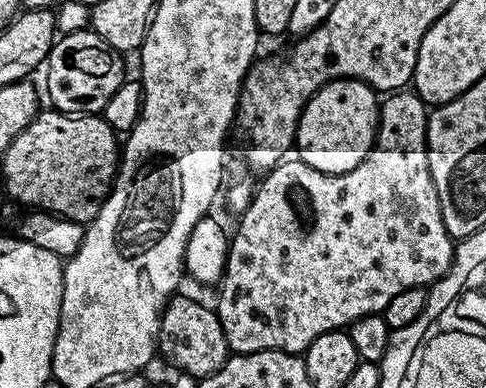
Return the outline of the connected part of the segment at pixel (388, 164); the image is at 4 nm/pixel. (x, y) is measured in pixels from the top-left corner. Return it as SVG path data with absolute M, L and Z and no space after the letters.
M394 91L387 97L390 98L388 98L387 101L383 100L378 110L378 133L374 137L374 146L370 148L366 158L352 171L348 171L347 173L321 173L312 167L308 167L301 159L293 159L294 161L286 159L275 165L273 169L269 170L269 172L263 176L266 178L264 178L262 182L260 180L257 182L254 197L250 201L250 205L237 218L238 230L236 230L235 233L233 231L232 236L229 238L226 269L220 282L220 288L218 289L222 290L218 293L218 305L216 304L216 312L220 319L220 323L224 327L224 335L228 339L231 350L233 350L235 354L272 351L273 349L276 351L284 351L285 353L293 353L295 355L305 354L307 347L309 347L316 339L320 339L320 335L331 333L333 329L345 330L351 323L358 321L361 317L367 317L373 313L381 313L383 309L388 307L388 303L392 303L392 299L395 295L400 295L400 291L408 291L408 287L412 287L413 285L429 287L433 285L434 282L441 279L442 276L450 270L450 265L454 262L454 246L456 241L455 238L448 235L448 231L444 227L444 219L440 215L440 199L436 195L436 187L432 183L432 171L428 167L428 151L426 149L426 119L428 116L428 106L426 102L413 91Z

